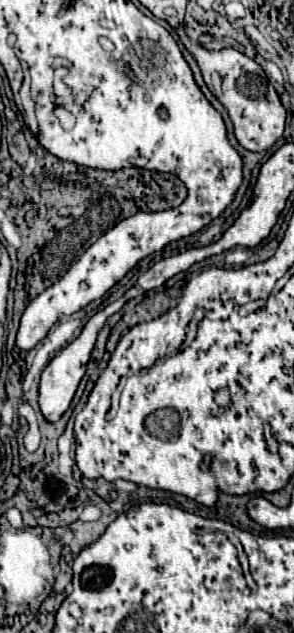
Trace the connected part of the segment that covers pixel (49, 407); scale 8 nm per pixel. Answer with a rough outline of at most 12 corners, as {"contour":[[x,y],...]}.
{"contour":[[134,286],[92,315],[40,379],[42,415],[56,423],[84,377],[106,319],[142,291]]}

